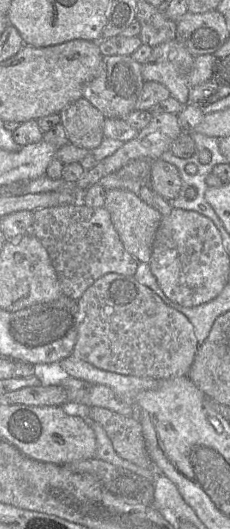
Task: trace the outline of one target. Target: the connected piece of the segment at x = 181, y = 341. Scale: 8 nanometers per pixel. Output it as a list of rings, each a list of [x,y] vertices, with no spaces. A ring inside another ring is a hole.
[[[109,273],[96,280],[86,289],[82,297],[77,300],[79,311],[79,330],[73,355],[91,365],[110,372],[137,377],[151,377],[154,379],[169,379],[173,377],[187,376],[194,362],[196,353],[200,347],[195,335],[194,326],[189,319],[178,310],[168,306],[164,301],[149,287],[140,284],[134,276],[124,276],[117,273]]]

